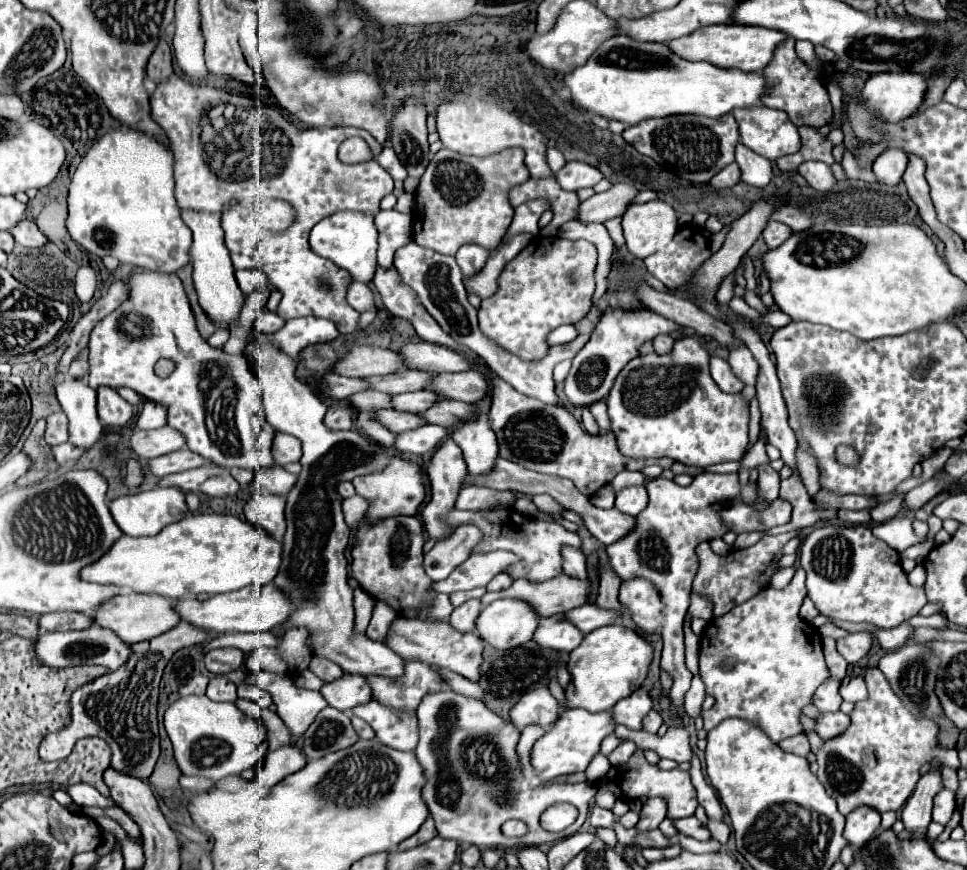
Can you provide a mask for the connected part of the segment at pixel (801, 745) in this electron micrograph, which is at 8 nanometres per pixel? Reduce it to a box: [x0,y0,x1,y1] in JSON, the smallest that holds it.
[779,736,809,756]

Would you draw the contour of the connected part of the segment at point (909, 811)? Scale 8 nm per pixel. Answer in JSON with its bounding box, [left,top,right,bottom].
[901,764,943,840]

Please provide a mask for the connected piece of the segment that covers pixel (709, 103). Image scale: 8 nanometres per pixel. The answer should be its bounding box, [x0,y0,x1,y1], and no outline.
[565,36,767,126]

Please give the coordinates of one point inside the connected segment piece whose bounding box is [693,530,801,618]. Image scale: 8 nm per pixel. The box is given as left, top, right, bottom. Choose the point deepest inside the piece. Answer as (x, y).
(728, 580)

